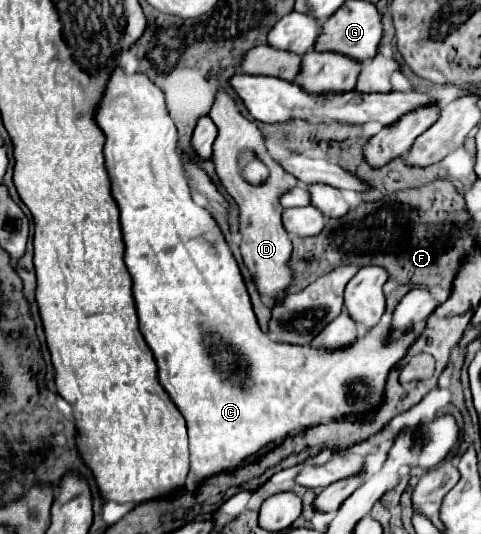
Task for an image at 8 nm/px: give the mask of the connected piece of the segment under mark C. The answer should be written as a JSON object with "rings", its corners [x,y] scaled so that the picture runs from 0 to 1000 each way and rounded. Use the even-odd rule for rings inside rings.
{"rings":[[[239,129],[198,223],[222,257],[218,313],[231,328],[231,365],[252,399],[260,496],[277,519],[289,616],[322,665],[331,717],[389,788],[397,882],[410,893],[405,904],[443,886],[484,878],[484,871],[505,867],[509,856],[534,848],[547,833],[593,822],[609,803],[630,807],[721,773],[755,777],[788,762],[805,699],[842,669],[846,654],[867,635],[867,624],[846,620],[821,635],[805,624],[788,631],[759,627],[730,650],[696,657],[659,657],[651,650],[563,639],[534,609],[505,515],[451,414],[435,395],[397,376],[376,290],[368,287],[368,238],[343,204],[339,170],[297,137],[260,140],[252,129]],[[439,646],[451,646],[447,676]],[[501,676],[509,676],[501,691],[472,691],[493,687]]]}

